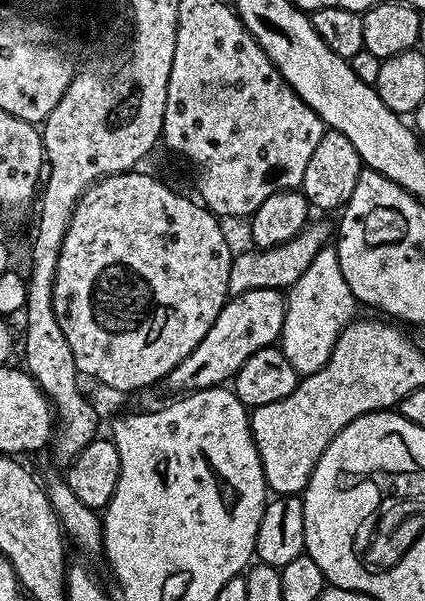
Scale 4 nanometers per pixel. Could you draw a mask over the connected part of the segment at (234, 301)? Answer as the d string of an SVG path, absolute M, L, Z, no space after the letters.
M258 288L232 295L224 304L221 314L205 330L205 338L167 375L165 384L175 394L186 394L201 388L218 388L226 385L237 370L257 350L272 347L280 339L285 322L287 298L278 288Z

